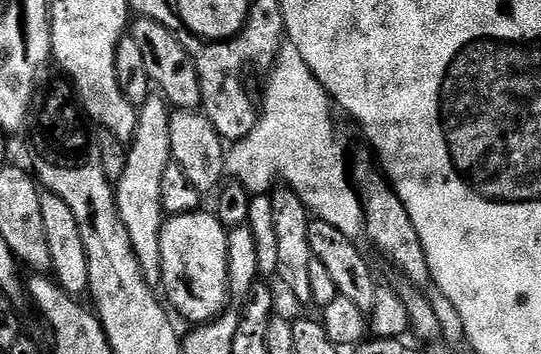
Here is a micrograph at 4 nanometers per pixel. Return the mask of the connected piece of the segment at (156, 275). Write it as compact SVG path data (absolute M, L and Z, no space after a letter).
M151 93L147 101L143 101L137 107L137 128L133 134L131 142L128 144L126 153L126 168L122 176L115 182L117 197L117 208L119 217L123 217L123 225L127 227L127 237L131 239L131 249L135 251L135 257L141 266L141 272L150 285L157 285L161 282L161 258L159 257L159 237L161 236L161 226L166 221L165 210L161 204L163 192L159 189L163 181L163 172L167 170L167 165L171 162L171 108L160 94Z

